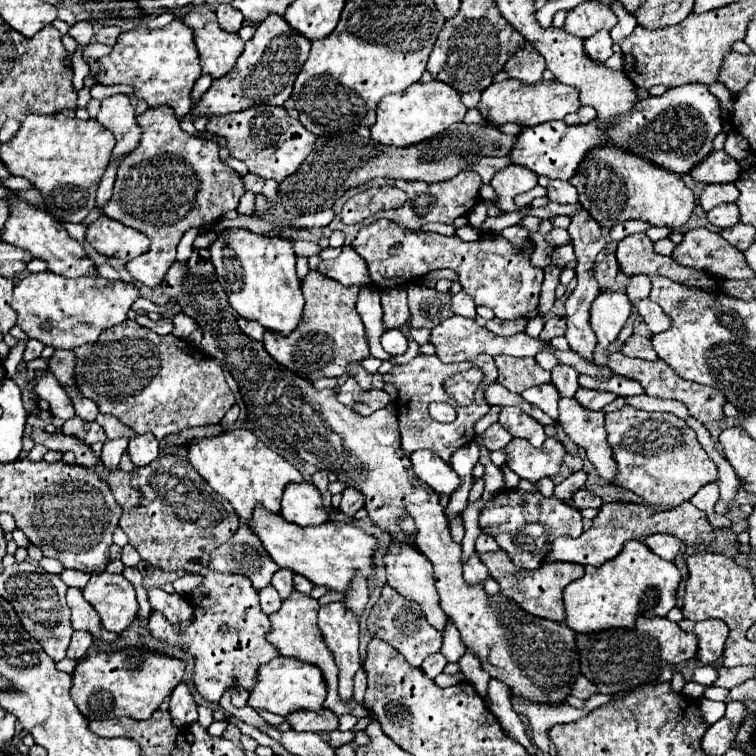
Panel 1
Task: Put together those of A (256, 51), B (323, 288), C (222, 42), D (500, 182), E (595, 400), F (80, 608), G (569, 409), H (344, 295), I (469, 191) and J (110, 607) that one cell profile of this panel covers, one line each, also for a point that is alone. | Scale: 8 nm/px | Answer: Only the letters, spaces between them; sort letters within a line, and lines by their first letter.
A
B H
C
D
E
F
G
I
J

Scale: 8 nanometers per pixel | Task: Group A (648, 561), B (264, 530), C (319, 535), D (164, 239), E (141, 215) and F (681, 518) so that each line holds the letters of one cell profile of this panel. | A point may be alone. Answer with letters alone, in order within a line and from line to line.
A
B C
D E
F

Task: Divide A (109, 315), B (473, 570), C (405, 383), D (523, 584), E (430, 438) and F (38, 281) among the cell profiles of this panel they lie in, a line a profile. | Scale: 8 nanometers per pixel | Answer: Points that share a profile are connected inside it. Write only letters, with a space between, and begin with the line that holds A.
A F
B
C E
D

